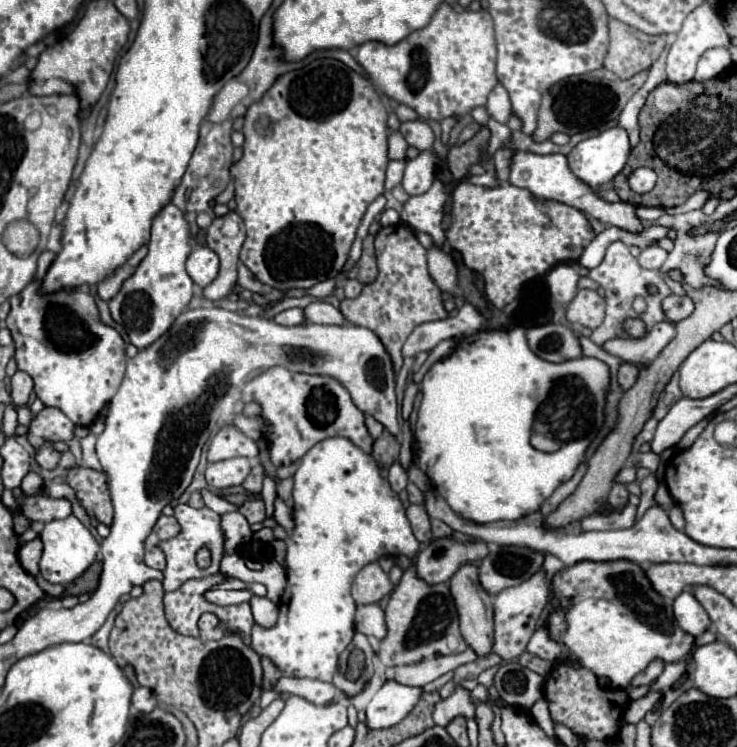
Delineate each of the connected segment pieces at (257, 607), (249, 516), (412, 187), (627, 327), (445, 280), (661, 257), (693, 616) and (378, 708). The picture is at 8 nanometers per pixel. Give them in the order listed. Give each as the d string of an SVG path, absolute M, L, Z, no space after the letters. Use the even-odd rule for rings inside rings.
M252 596L250 608L252 608L256 624L260 624L262 628L272 628L278 622L278 606L272 600L262 596Z
M252 498L246 500L240 508L240 514L244 514L244 518L248 520L248 524L256 524L256 522L264 522L264 502L262 498Z
M420 152L414 160L406 162L404 180L402 180L406 194L410 194L410 196L424 194L432 186L436 162L438 162L438 158L432 152Z
M626 318L622 326L624 326L624 332L632 338L644 338L646 332L648 332L642 318Z
M416 234L420 244L424 248L428 248L428 272L432 276L432 280L436 282L436 286L442 292L448 294L456 294L456 286L458 286L458 276L456 276L456 264L440 250L432 246L432 240L428 234Z
M648 246L648 248L644 248L644 250L642 250L642 254L638 256L638 262L640 262L640 266L642 266L642 268L658 270L658 268L664 264L666 256L668 256L668 252L666 252L666 250L662 250L660 246Z
M690 590L680 592L678 598L674 600L674 616L680 628L692 636L700 636L710 628L710 616Z
M386 682L366 708L368 730L384 730L398 724L418 702L422 688L408 688Z

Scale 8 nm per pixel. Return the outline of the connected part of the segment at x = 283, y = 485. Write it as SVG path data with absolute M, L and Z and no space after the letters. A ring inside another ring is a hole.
M292 478L280 480L280 484L278 484L278 496L280 496L288 506L292 506L292 484L294 484Z

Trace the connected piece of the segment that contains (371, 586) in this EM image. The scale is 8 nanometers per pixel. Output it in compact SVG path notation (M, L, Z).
M378 562L366 564L358 572L358 576L352 584L352 596L354 596L356 604L380 602L390 590L392 590L392 582L390 582L388 574L380 568Z

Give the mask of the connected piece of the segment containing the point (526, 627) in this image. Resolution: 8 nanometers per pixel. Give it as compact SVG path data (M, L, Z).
M538 572L526 582L522 582L520 586L506 588L494 596L494 646L492 650L498 656L502 656L504 660L512 660L526 650L526 644L536 630L538 618L548 608L548 598L550 598L550 592L548 592L544 572Z

